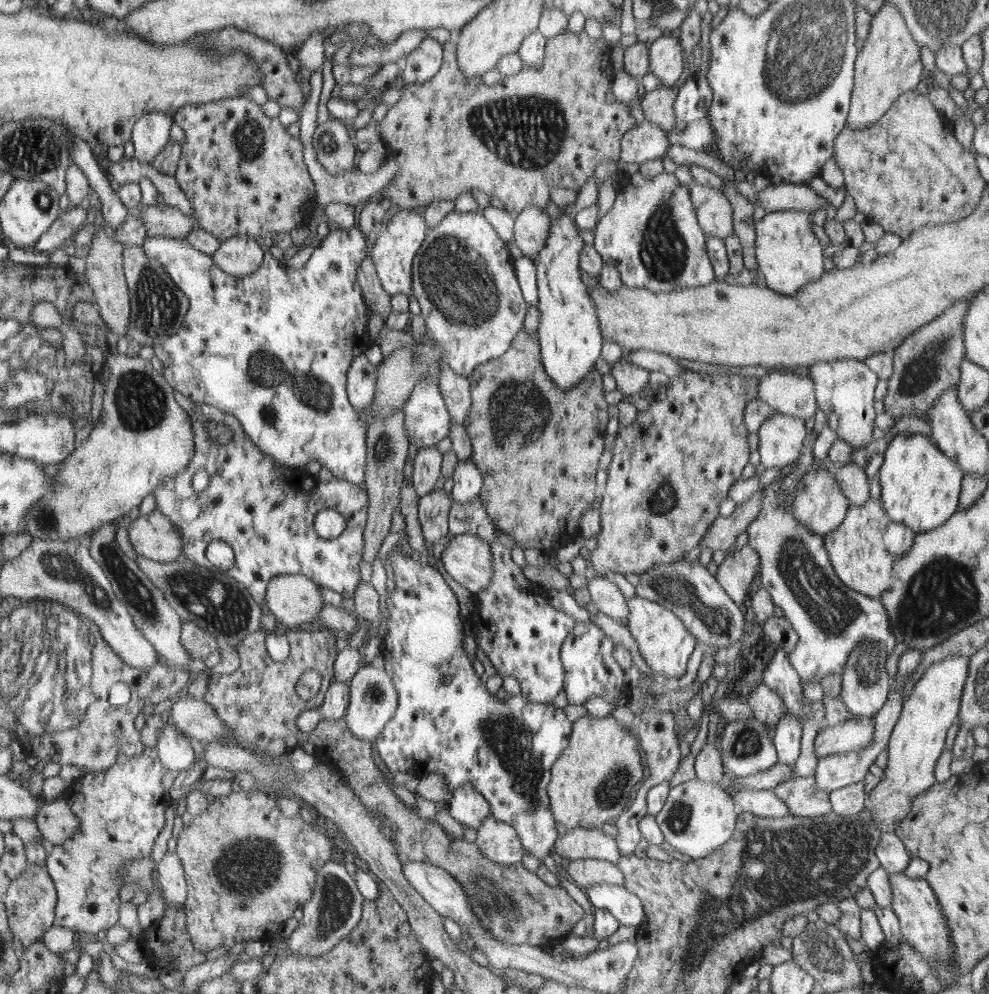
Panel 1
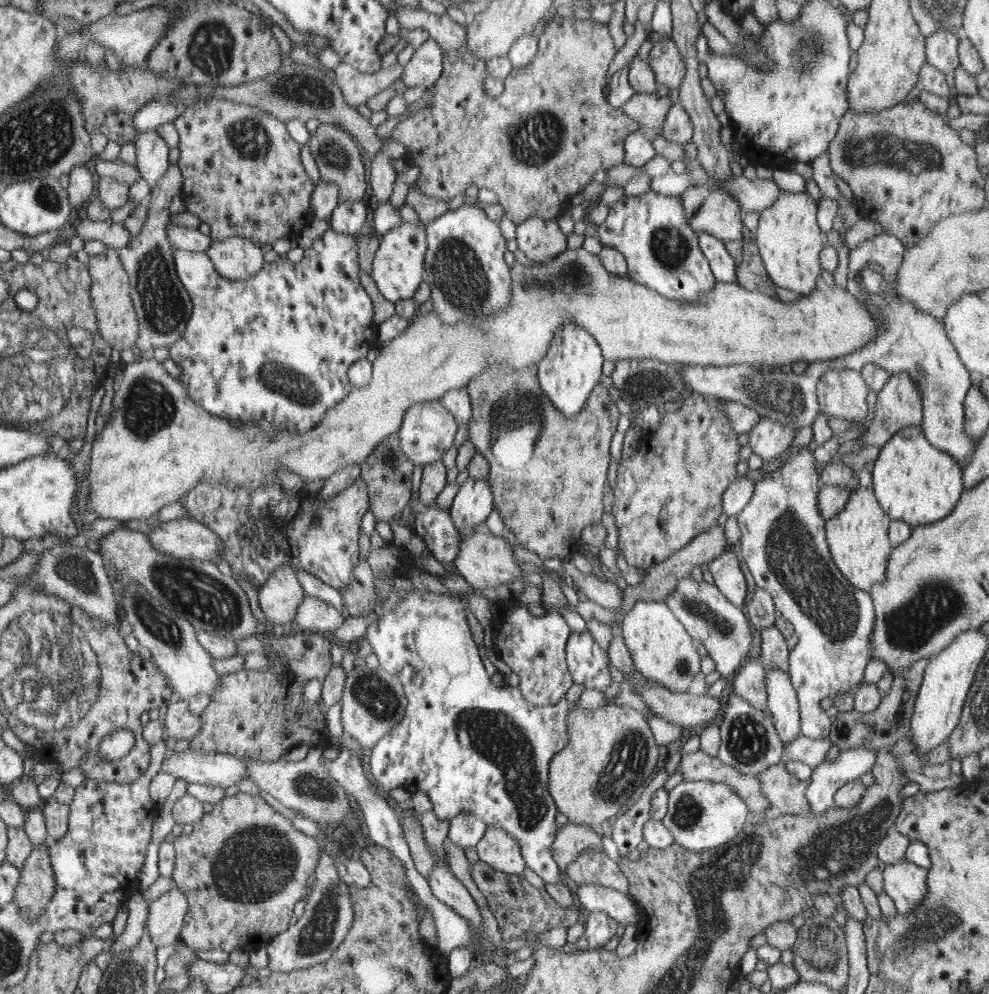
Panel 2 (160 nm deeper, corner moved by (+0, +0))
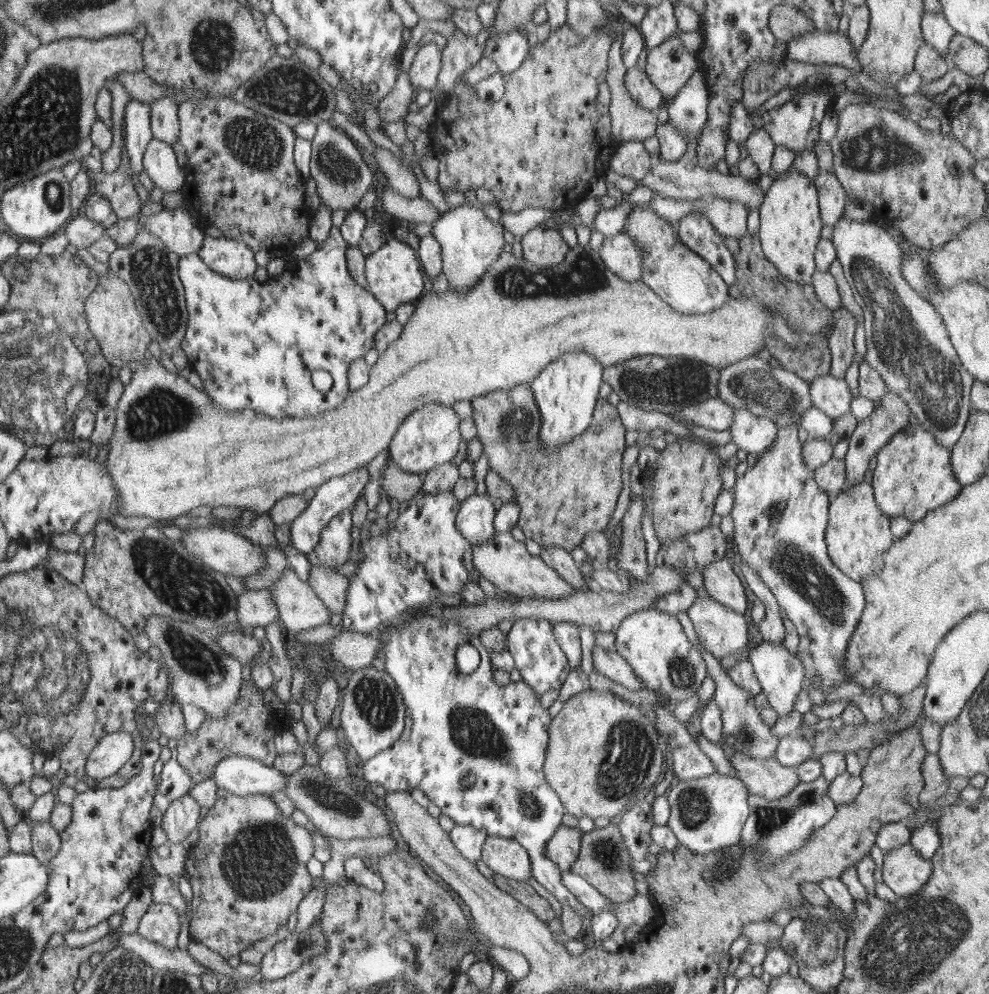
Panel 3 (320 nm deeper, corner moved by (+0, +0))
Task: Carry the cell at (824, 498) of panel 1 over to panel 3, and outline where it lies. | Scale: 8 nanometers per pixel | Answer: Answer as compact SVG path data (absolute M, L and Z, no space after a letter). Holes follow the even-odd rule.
M885 392L879 402L874 402L874 408L871 414L861 422L857 422L855 429L848 439L847 451L844 457L845 482L843 491L850 489L852 484L861 481L864 478L864 472L867 470L869 459L873 454L885 446L894 432L913 424L911 413L905 407L905 403L891 392Z

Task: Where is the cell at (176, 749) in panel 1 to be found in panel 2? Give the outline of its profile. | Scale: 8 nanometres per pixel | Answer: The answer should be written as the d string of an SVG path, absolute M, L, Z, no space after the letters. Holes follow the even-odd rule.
M185 746L185 749L179 752L168 752L163 762L163 770L176 779L182 778L186 783L199 782L211 786L220 786L224 789L228 786L237 786L241 779L249 778L246 764L242 758L230 754L195 752L189 746Z

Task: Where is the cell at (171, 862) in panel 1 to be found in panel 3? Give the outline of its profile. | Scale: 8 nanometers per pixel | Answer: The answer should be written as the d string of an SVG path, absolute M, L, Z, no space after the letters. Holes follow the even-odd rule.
M152 903L143 910L136 934L167 949L176 949L180 928L177 911L164 903Z

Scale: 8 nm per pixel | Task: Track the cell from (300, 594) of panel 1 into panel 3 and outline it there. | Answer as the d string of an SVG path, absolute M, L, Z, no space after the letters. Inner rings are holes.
M268 588L257 591L248 590L237 595L236 614L241 627L267 626L270 622L279 621L279 609L272 601Z

